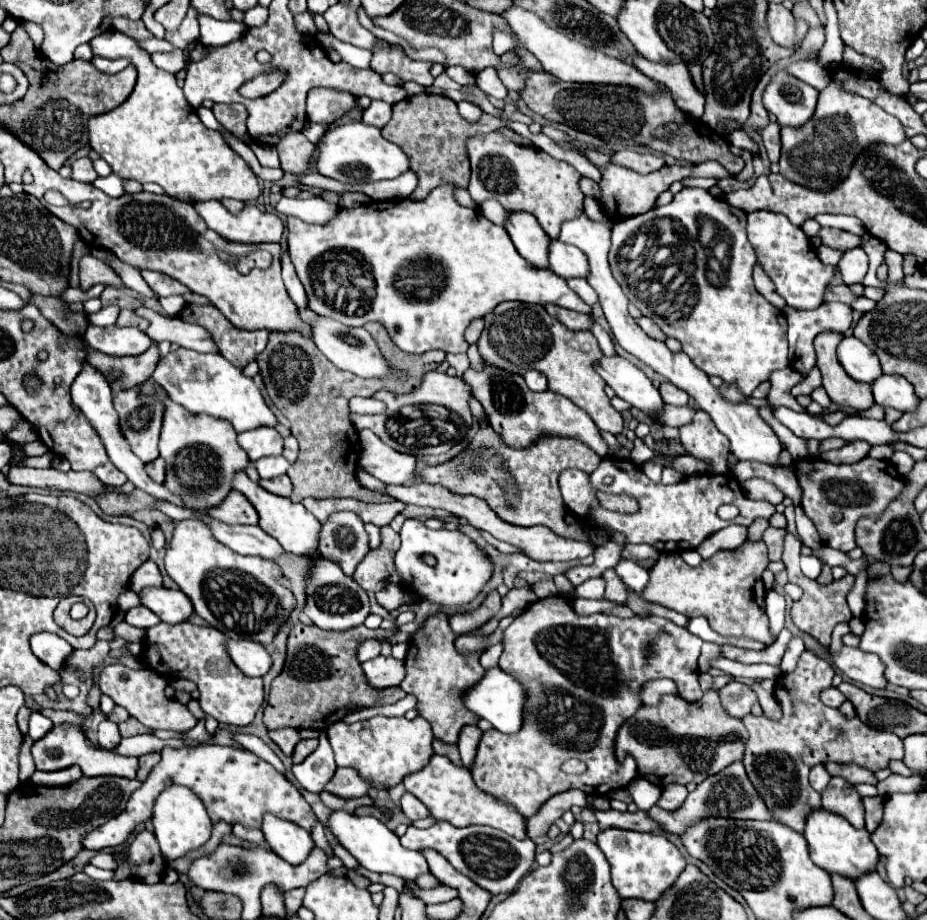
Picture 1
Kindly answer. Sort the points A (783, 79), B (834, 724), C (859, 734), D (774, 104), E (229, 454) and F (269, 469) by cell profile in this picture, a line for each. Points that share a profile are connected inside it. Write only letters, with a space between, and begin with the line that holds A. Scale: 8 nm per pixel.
A D
B C
E
F

